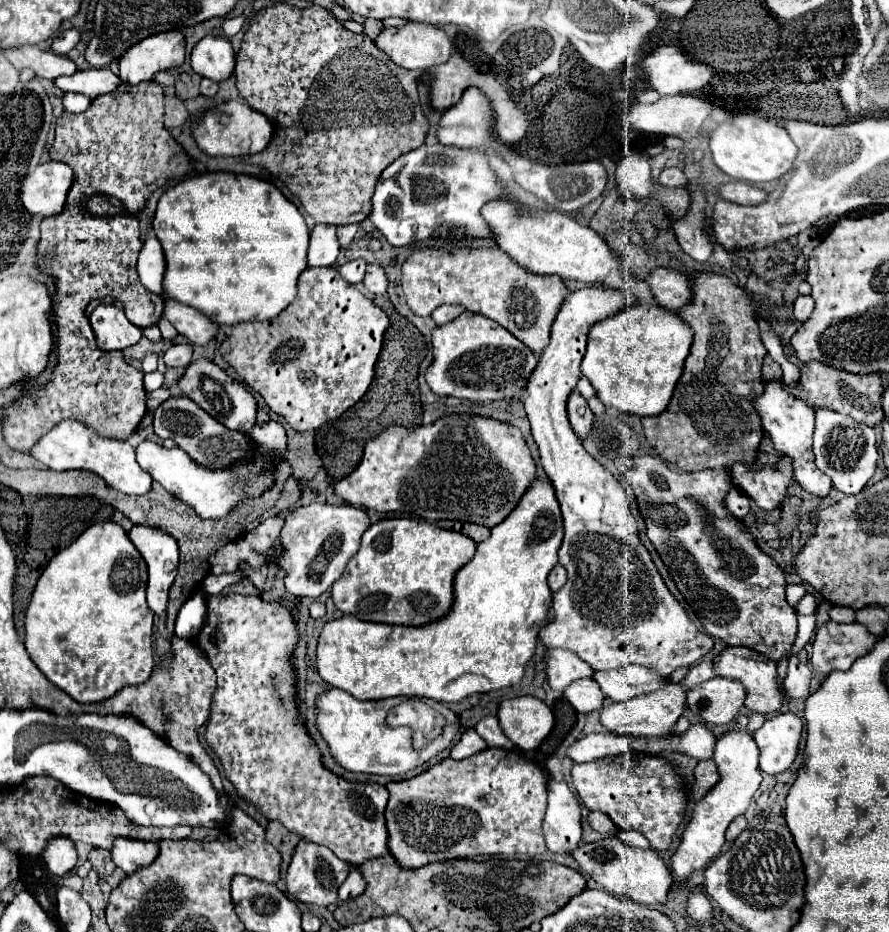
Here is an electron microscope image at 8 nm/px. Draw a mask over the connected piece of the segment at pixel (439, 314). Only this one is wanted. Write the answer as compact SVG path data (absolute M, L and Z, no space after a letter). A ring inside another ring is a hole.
M442 305L432 313L432 319L436 321L436 325L444 325L444 323L452 321L454 317L462 315L464 311L466 311L466 307L462 307L462 305L460 307L458 305Z

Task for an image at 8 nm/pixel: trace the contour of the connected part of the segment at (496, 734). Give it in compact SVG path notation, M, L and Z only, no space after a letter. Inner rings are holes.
M488 715L488 717L482 717L478 723L476 723L476 733L486 741L488 747L502 747L502 749L514 749L514 743L510 739L506 739L506 735L502 733L500 729L500 723L494 715Z

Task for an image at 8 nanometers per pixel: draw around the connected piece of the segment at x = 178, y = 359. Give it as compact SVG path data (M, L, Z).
M174 343L164 353L166 367L188 367L192 361L192 345L190 343Z

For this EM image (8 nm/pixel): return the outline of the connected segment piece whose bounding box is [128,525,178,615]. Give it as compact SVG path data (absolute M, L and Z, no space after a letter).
M134 525L128 535L148 565L148 607L162 615L178 569L178 545L166 531L150 525Z

